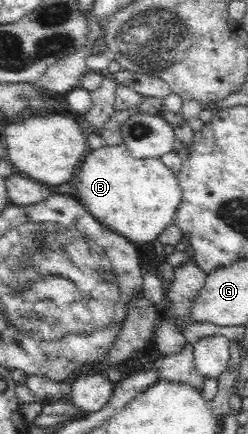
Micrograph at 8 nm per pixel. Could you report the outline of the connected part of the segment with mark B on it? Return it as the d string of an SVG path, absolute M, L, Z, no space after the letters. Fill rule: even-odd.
M123 143L91 150L74 176L77 178L78 196L76 198L79 203L99 223L125 236L133 244L155 241L168 225L174 223L176 210L179 209L183 199L183 188L179 185L177 174L172 172L163 160L160 158L134 159Z

